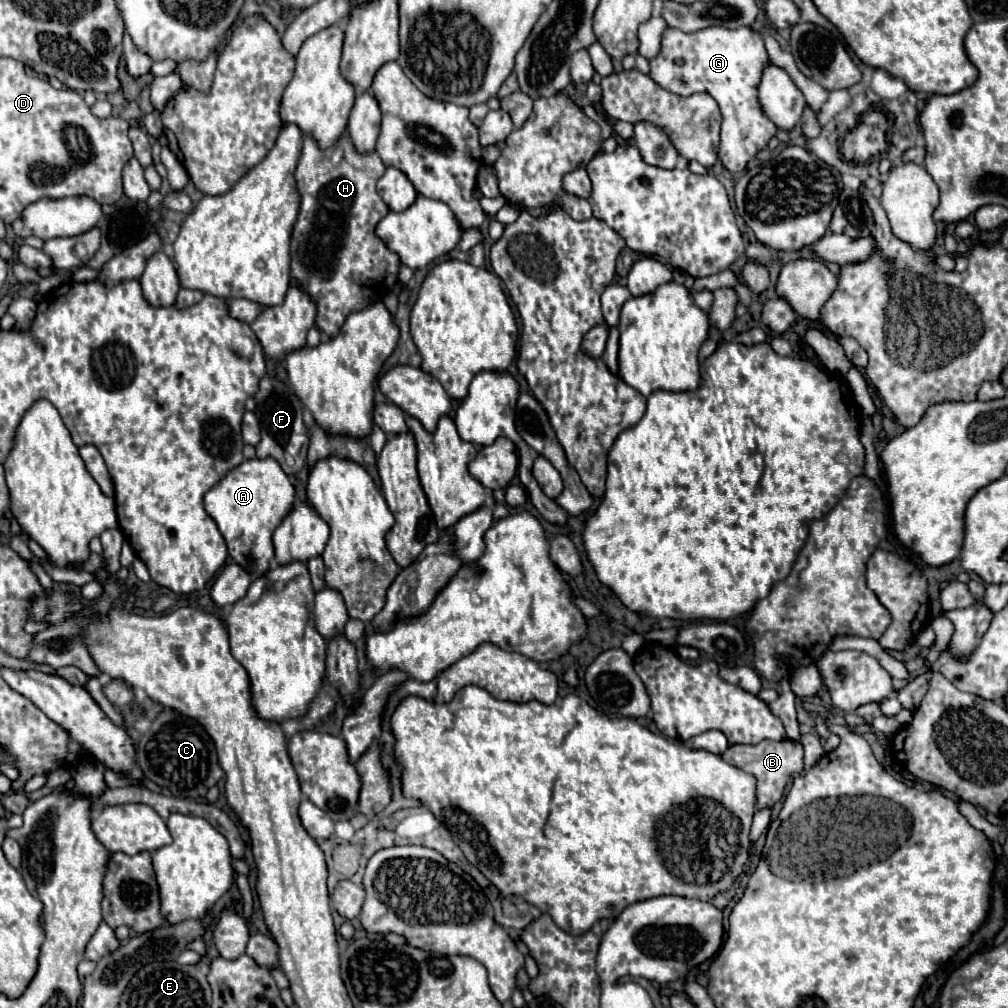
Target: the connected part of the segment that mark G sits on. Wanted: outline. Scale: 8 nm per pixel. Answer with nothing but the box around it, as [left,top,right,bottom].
[649,28,779,174]

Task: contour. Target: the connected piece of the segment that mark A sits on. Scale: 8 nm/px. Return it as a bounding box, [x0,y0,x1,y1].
[205,458,295,580]

